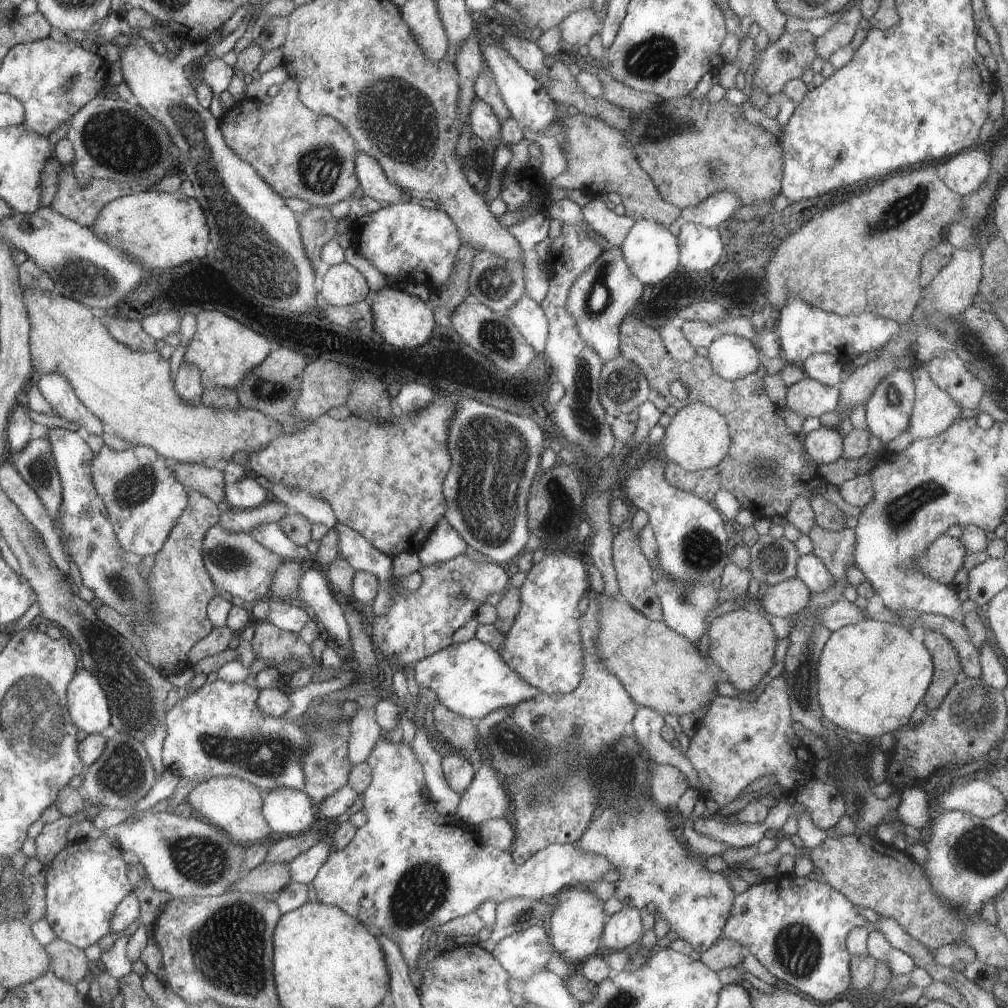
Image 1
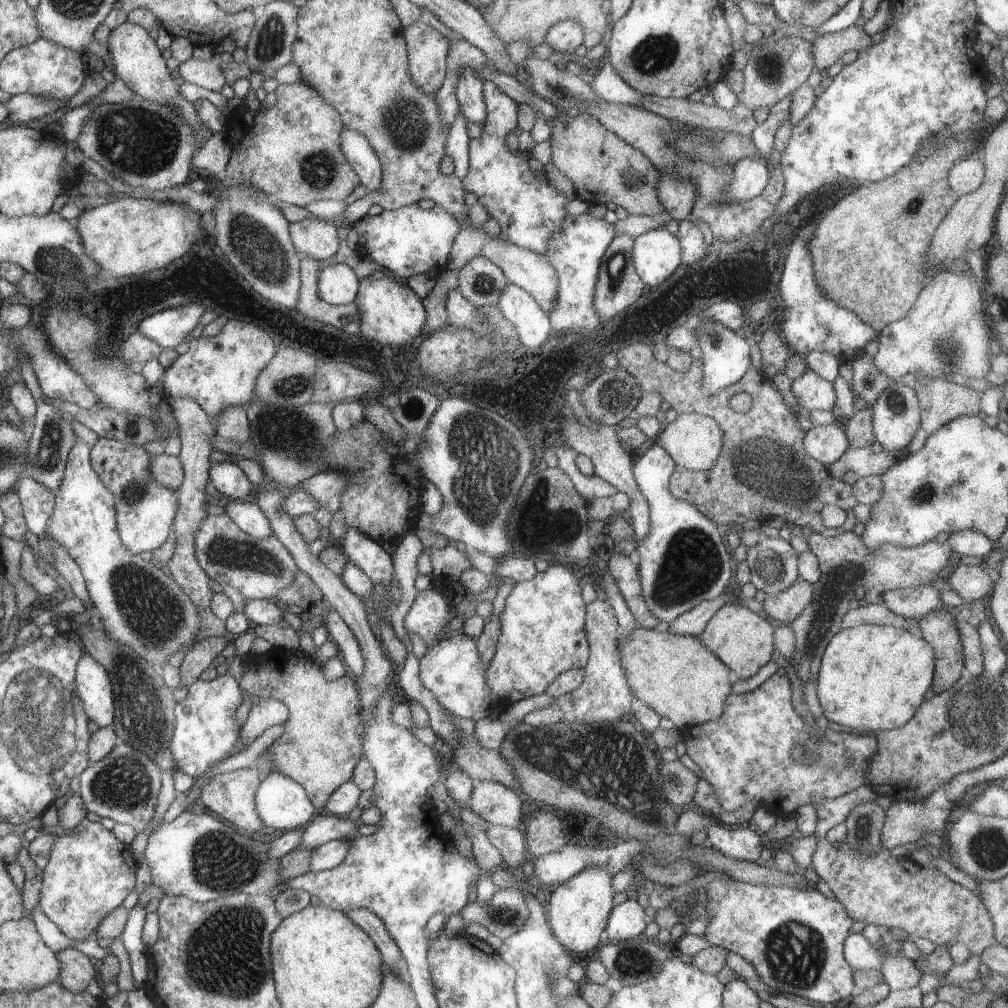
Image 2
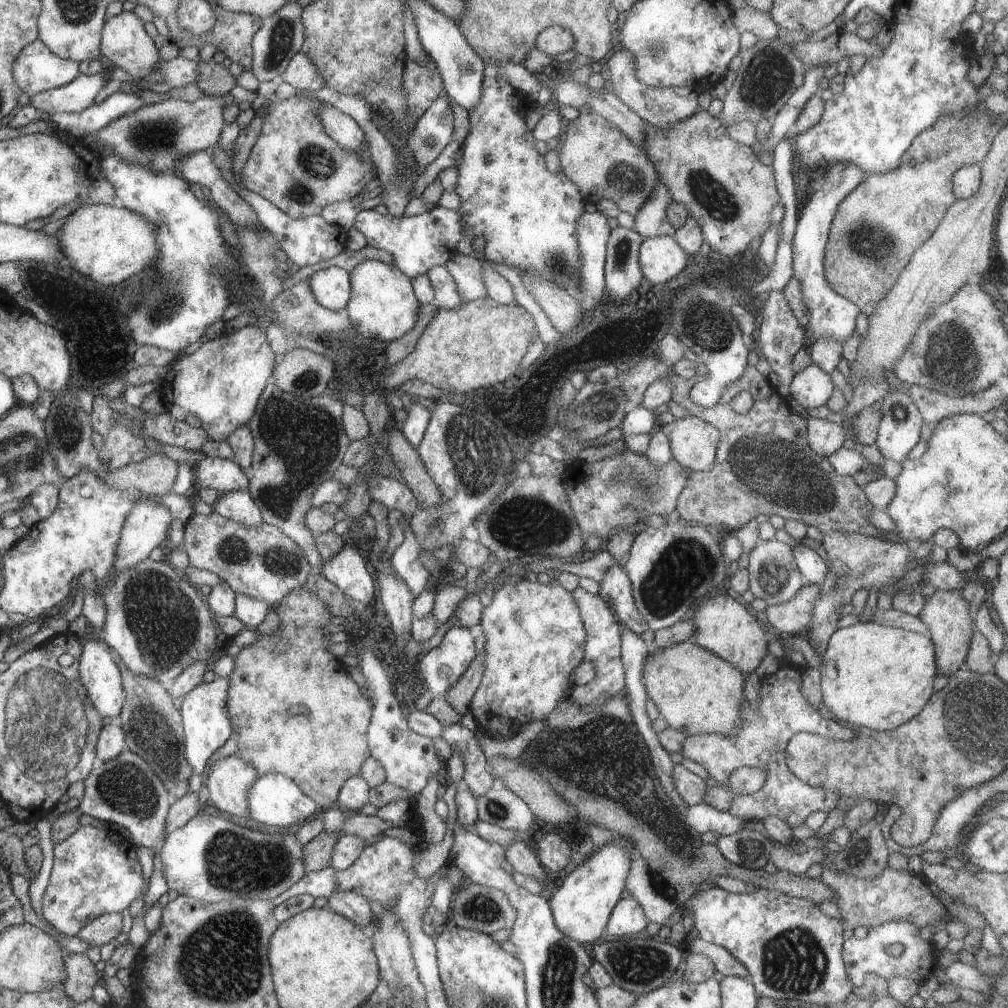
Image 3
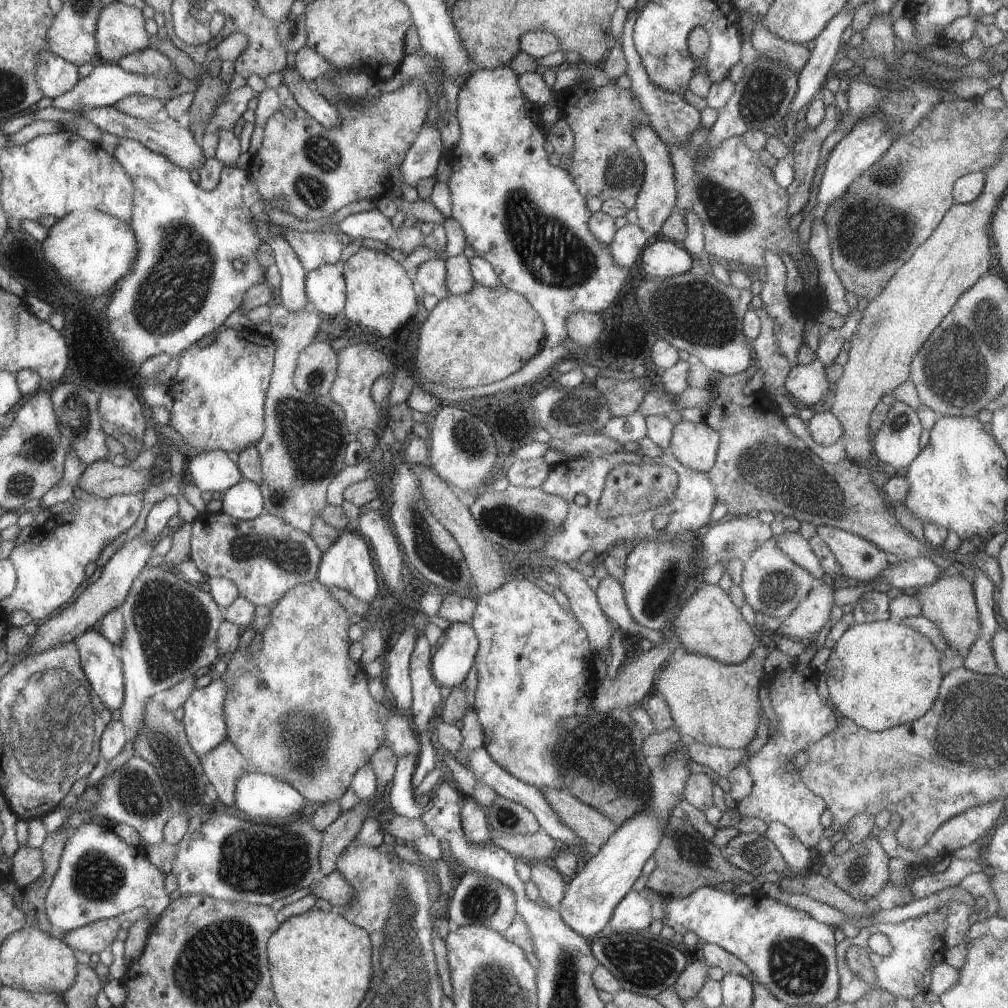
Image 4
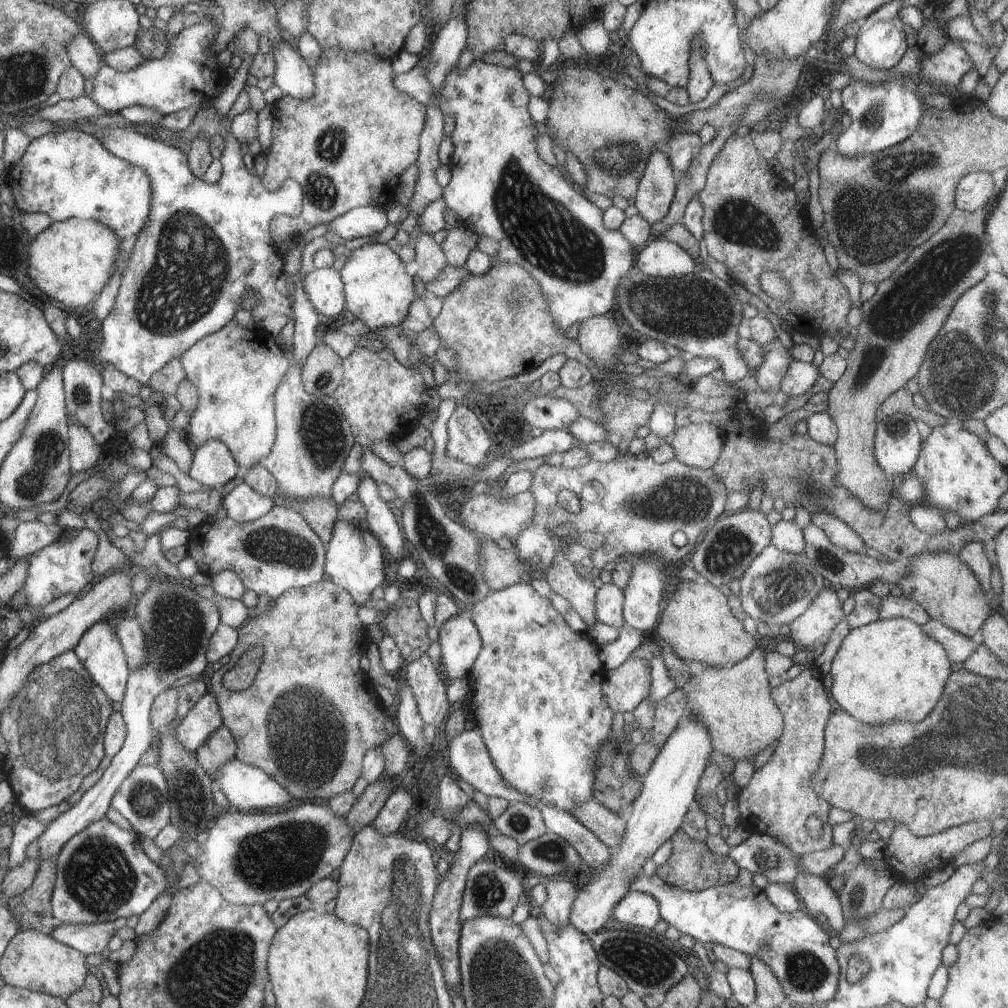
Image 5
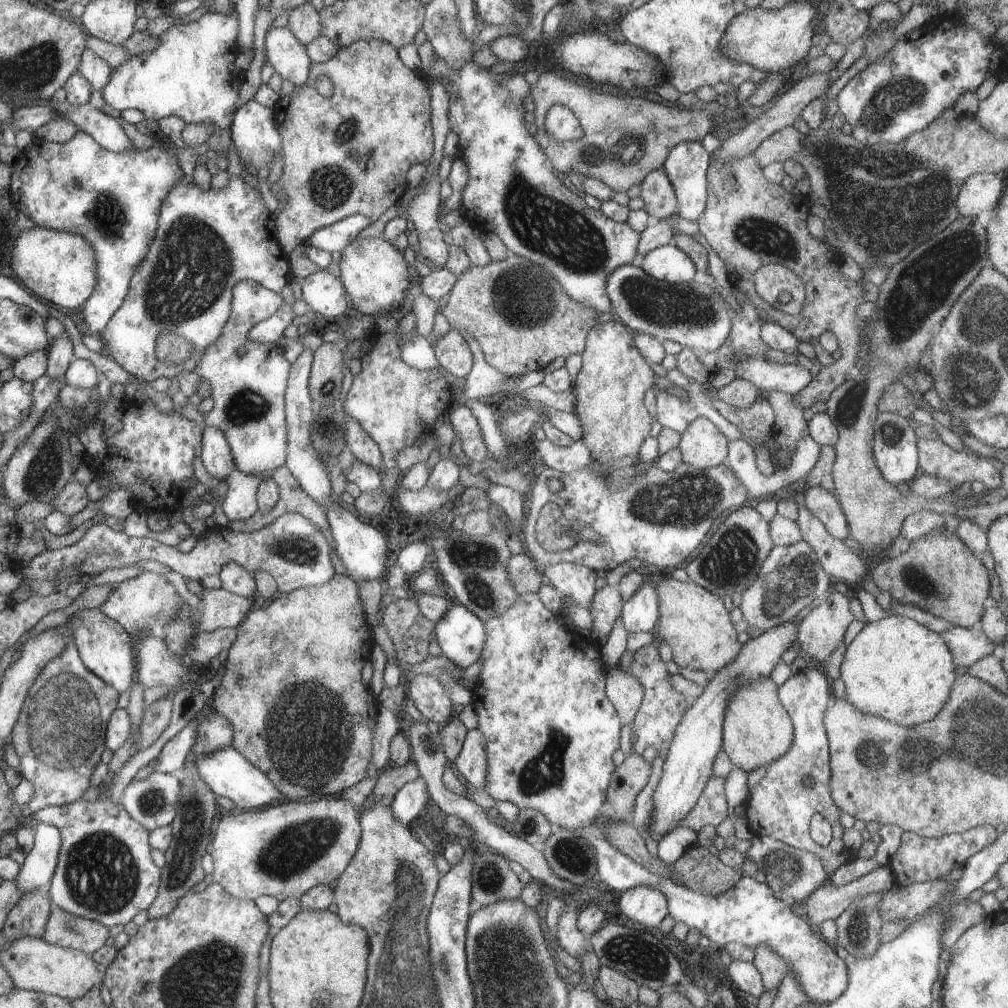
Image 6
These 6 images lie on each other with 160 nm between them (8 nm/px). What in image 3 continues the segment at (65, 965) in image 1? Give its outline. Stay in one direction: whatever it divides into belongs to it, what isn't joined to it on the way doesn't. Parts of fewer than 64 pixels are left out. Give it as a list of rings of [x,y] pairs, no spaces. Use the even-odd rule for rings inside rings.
[[[68,953],[66,967],[67,979],[62,985],[62,989],[67,996],[76,1003],[92,999],[94,986],[102,983],[103,980],[96,970],[96,964],[84,954]]]

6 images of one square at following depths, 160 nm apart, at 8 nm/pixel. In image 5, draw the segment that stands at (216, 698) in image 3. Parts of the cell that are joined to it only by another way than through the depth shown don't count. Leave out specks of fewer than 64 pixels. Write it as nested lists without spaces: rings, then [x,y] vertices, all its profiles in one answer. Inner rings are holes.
[[[206,693],[175,728],[176,740],[194,753],[219,730],[222,721],[216,696]]]

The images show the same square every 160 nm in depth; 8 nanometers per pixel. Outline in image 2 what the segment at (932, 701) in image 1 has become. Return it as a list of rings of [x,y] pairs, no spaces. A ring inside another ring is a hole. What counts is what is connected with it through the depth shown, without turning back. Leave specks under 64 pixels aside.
[[[941,608],[920,619],[918,634],[932,646],[935,654],[932,687],[936,695],[952,688],[965,675],[957,621],[957,617]]]

